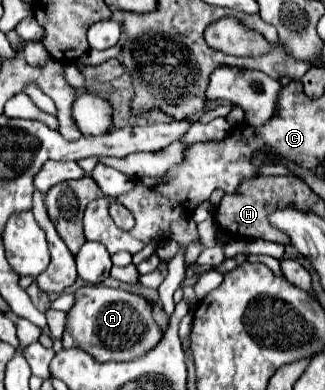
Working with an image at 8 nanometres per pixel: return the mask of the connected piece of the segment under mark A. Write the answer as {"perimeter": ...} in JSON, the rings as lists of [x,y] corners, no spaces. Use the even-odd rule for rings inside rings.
{"perimeter":[[[83,285],[75,291],[75,305],[67,313],[63,347],[87,351],[95,361],[133,361],[153,349],[163,337],[153,319],[153,305],[141,295],[103,285]]]}

